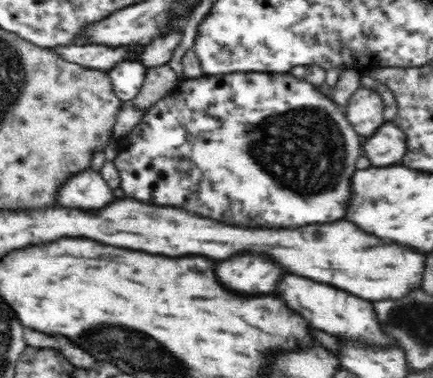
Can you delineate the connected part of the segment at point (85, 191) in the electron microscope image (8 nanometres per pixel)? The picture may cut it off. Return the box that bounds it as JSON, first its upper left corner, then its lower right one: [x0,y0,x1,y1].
[58,169,116,215]

